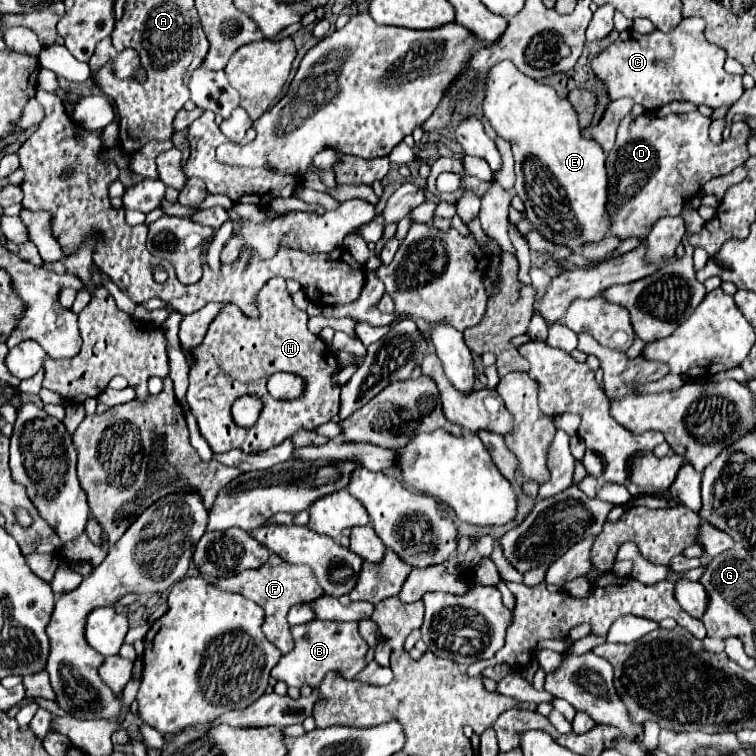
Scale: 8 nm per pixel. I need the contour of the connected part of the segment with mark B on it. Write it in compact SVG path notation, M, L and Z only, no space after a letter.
M314 620L308 624L300 624L292 628L294 650L284 654L278 666L272 668L272 676L276 680L286 682L288 686L302 686L308 682L312 688L324 680L328 672L340 672L344 678L354 678L366 666L368 644L358 632L358 622L322 622Z

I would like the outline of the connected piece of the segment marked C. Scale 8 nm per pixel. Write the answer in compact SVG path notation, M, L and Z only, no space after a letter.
M688 18L682 20L672 32L620 32L620 36L592 60L592 66L598 78L608 84L612 100L628 96L646 110L658 110L674 100L688 100L692 104L718 108L720 104L734 104L744 92L742 78L728 74L724 70L724 60L726 52L708 42L702 34L702 20Z

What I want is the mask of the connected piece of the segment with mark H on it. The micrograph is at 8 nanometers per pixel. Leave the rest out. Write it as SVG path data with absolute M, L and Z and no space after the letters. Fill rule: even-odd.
M272 278L258 294L258 308L260 318L250 320L232 304L224 306L212 320L204 342L192 350L194 364L190 366L186 402L212 452L232 448L242 448L244 452L268 450L300 428L326 424L338 412L340 388L332 384L332 374L338 370L336 356L318 336L308 332L308 314L292 304L286 280ZM276 372L290 372L306 382L300 400L284 402L268 394L266 382ZM244 394L256 394L264 402L262 414L252 428L238 426L230 412L234 400Z

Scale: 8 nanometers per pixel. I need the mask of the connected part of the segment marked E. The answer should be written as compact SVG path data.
M510 60L496 64L490 70L486 82L484 98L484 118L490 120L498 136L512 142L514 160L516 160L516 194L526 206L526 216L546 240L566 246L572 252L590 242L600 242L610 230L612 218L606 210L608 206L608 174L606 174L606 154L590 138L582 136L578 126L578 114L574 106L560 98L552 86L536 82L534 78L524 76L514 68Z

